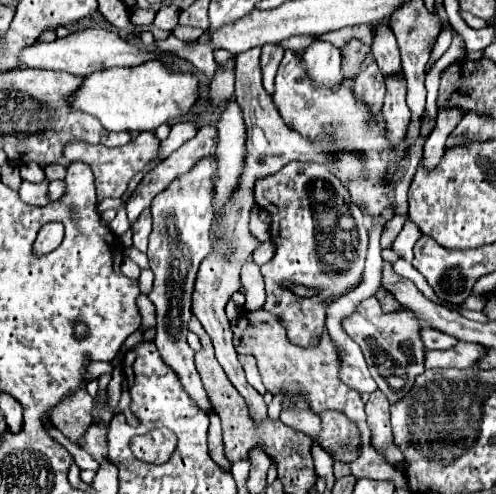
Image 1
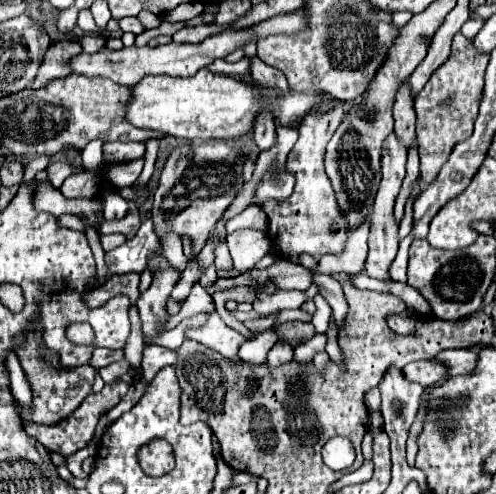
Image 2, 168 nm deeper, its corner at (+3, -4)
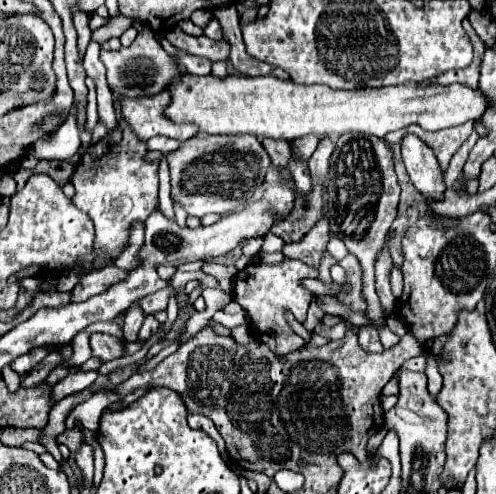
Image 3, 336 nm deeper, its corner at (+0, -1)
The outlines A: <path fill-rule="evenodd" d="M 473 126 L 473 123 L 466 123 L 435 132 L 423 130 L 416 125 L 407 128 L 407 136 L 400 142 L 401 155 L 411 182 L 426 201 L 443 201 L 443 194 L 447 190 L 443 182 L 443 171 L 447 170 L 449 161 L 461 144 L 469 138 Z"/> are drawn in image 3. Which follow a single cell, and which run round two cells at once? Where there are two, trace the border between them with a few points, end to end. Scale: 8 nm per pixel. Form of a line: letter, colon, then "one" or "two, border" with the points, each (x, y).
A: two, border (407, 133), (416, 135), (430, 148), (442, 171)

